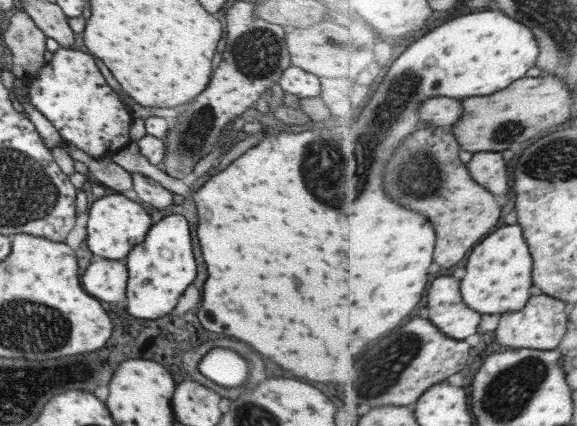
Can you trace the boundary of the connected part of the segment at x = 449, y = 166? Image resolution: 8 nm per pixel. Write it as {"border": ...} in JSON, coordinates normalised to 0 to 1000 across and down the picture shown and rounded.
{"border":[[[749,291],[724,303],[730,308],[716,312],[716,322],[688,350],[681,378],[674,378],[674,397],[667,397],[667,444],[674,444],[695,481],[737,500],[757,528],[757,617],[778,631],[799,617],[809,594],[858,538],[868,514],[868,481],[851,448],[813,411],[809,387],[795,373],[799,340],[785,308]]]}

